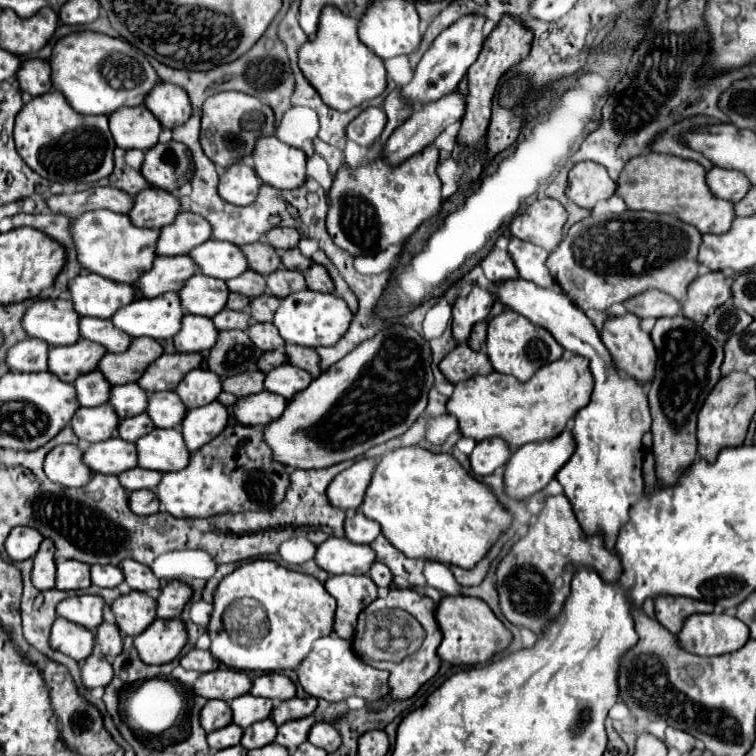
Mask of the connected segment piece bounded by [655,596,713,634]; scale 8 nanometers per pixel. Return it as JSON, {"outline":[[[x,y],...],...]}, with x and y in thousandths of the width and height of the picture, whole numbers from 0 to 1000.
{"outline":[[[866,791],[866,817],[874,828],[880,828],[888,839],[898,839],[903,820],[922,810],[943,810],[943,802],[925,794],[909,794],[909,791]]]}

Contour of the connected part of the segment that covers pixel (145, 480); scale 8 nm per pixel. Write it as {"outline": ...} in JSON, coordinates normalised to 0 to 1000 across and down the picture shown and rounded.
{"outline":[[[173,619],[168,624],[157,627],[157,638],[163,646],[168,646],[171,651],[176,648],[202,648],[205,640],[210,640],[213,627],[210,624],[192,624],[189,619]]]}

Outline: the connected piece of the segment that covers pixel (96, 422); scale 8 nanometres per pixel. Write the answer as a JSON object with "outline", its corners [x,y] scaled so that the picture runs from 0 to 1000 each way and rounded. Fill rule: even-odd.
{"outline":[[[142,534],[128,540],[104,540],[94,553],[94,566],[104,582],[112,585],[131,585],[149,577],[157,553]]]}

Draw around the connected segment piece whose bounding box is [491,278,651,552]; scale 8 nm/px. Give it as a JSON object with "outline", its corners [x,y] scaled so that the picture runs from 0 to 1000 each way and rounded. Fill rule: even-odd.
{"outline":[[[684,368],[673,370],[671,376],[652,376],[649,386],[655,386],[655,392],[663,394],[663,399],[676,410],[726,437],[750,466],[779,476],[779,489],[787,500],[787,516],[782,532],[758,553],[755,574],[761,582],[761,598],[737,624],[737,635],[745,643],[769,698],[779,706],[795,701],[798,714],[803,714],[803,725],[813,730],[813,709],[819,698],[832,688],[835,667],[851,651],[848,579],[861,566],[853,513],[848,505],[829,497],[811,481],[808,468],[792,450],[792,439],[787,437],[784,426],[739,384],[713,381],[710,376]]]}

